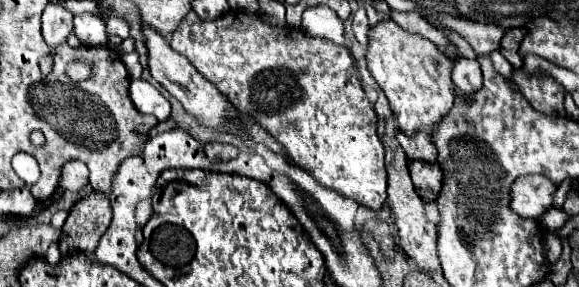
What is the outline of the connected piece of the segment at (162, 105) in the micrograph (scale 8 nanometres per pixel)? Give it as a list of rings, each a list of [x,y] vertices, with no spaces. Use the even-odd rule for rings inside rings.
[[[134,80],[130,86],[130,98],[142,114],[152,114],[160,122],[170,116],[170,102],[146,80]]]

